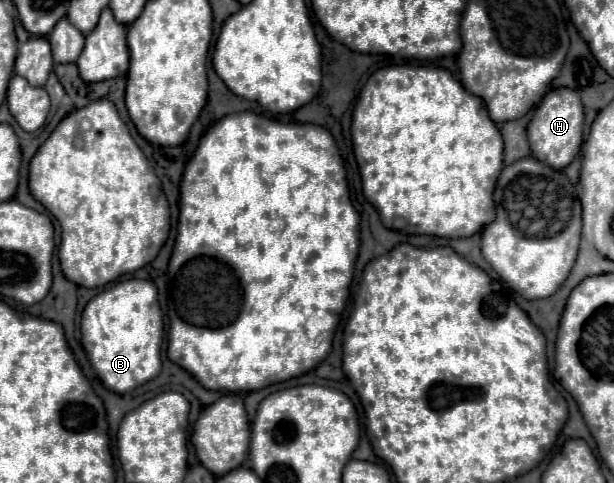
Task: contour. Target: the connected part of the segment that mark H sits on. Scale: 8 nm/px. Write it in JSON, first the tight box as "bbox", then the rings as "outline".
{"bbox":[528,87,584,169],"outline":[[[566,87],[548,91],[542,97],[542,103],[538,105],[532,121],[528,123],[528,139],[530,139],[532,155],[540,163],[546,163],[554,169],[568,167],[574,161],[574,157],[580,153],[582,129],[584,129],[584,111],[578,93]]]}

